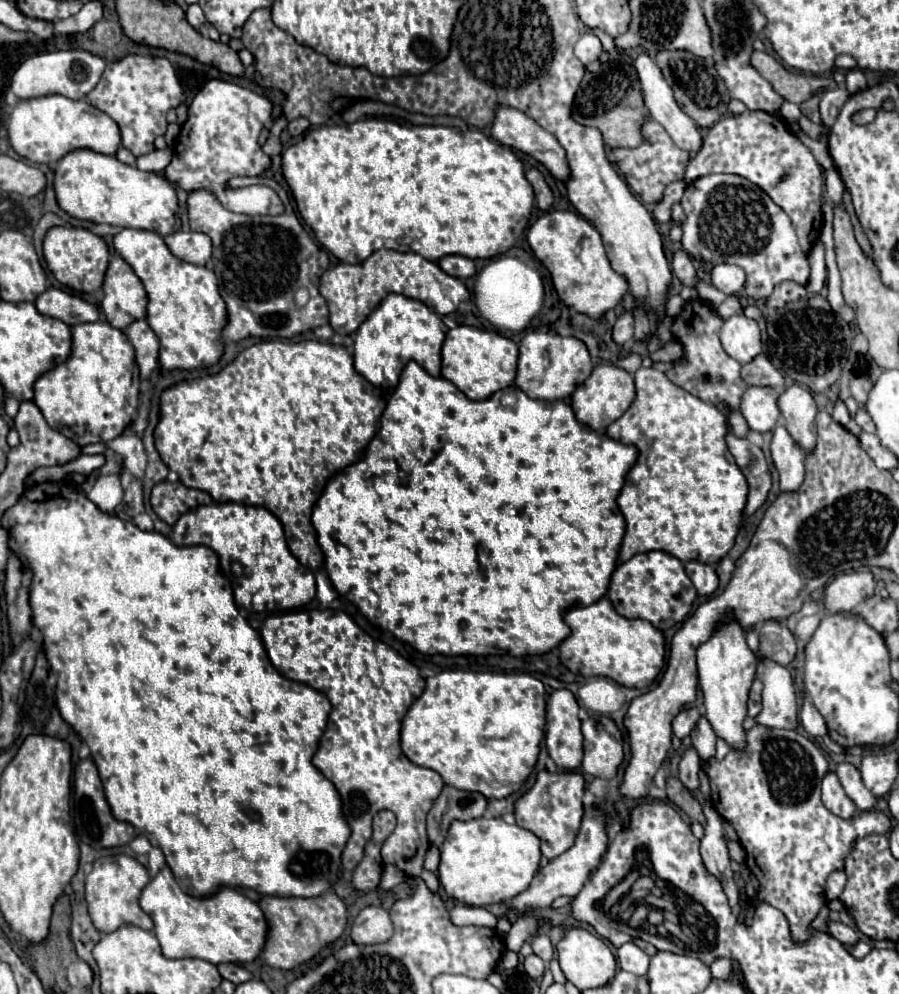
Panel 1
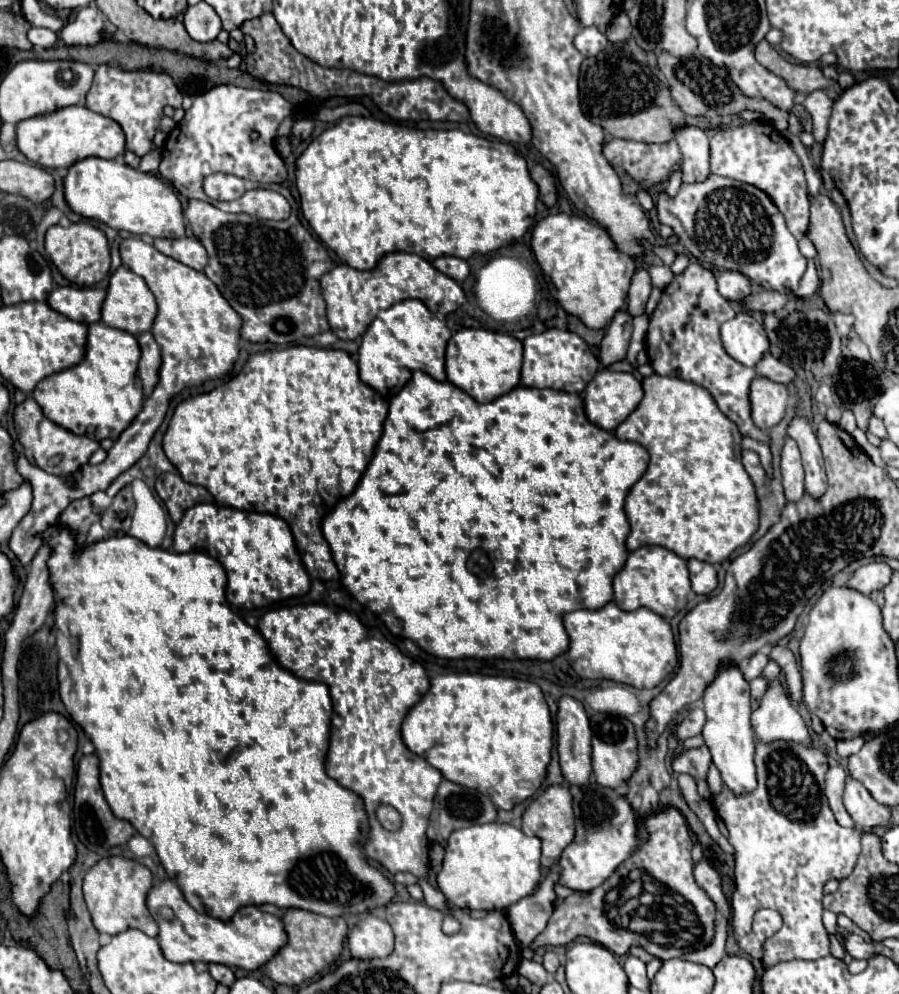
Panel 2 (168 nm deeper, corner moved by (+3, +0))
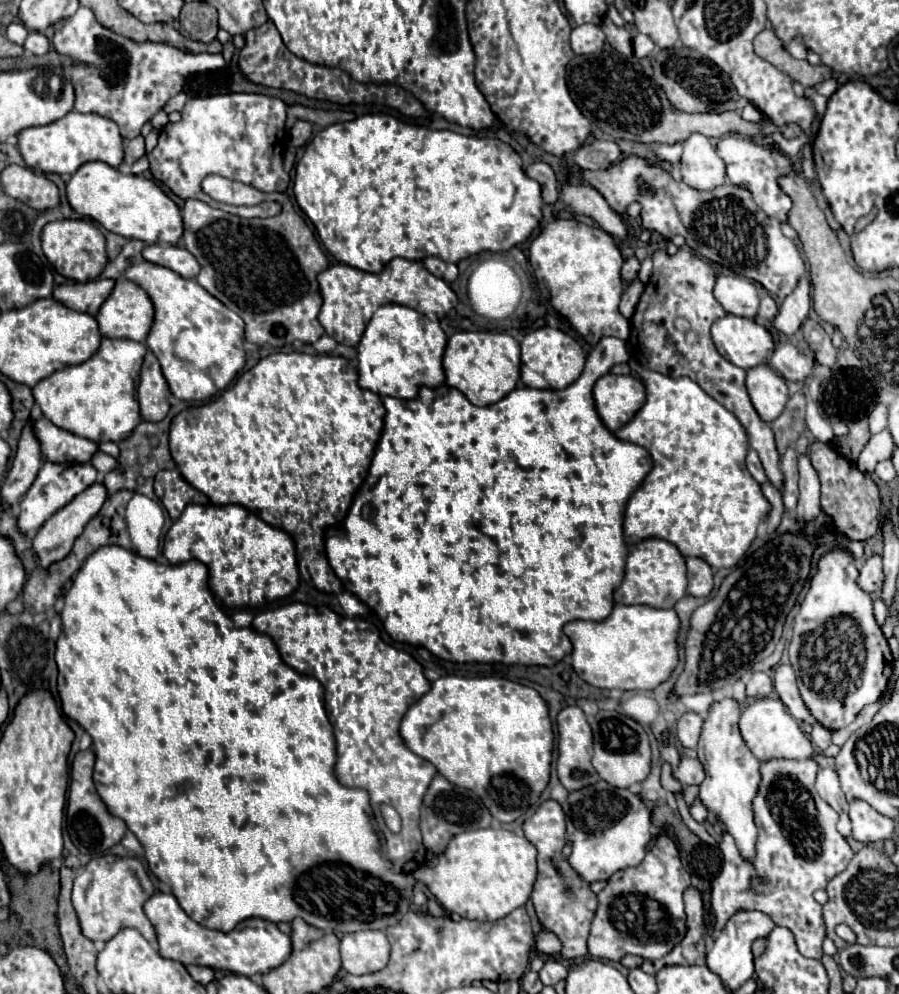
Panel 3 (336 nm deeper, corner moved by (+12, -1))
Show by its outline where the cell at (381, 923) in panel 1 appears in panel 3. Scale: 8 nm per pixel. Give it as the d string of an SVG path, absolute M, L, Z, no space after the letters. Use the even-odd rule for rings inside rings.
M355 932L343 936L341 960L343 968L355 976L383 970L389 962L389 942L385 932Z

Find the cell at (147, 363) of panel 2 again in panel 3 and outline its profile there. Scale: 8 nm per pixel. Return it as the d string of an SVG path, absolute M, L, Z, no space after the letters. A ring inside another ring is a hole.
M153 352L145 354L145 362L141 368L141 380L137 386L137 398L141 404L141 416L147 422L159 422L169 412L169 386L161 372L161 366Z

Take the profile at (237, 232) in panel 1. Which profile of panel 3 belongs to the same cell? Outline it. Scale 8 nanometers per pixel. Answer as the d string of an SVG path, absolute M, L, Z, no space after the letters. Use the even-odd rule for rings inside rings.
M273 194L273 200L281 200L281 214L265 220L245 220L189 198L181 212L185 222L183 242L201 264L197 282L243 318L245 338L249 342L275 348L295 340L313 344L325 332L317 320L323 304L317 274L323 272L329 262L321 242L305 218L297 214L289 196Z

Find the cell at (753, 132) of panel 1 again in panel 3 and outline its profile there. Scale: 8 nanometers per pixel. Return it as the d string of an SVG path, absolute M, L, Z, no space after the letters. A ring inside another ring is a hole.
M723 136L717 144L717 152L719 156L723 158L723 162L727 164L727 176L729 180L735 184L735 186L741 186L741 188L747 188L751 194L753 194L753 200L757 202L757 206L777 218L777 220L787 220L787 212L791 208L791 198L787 194L781 192L779 184L777 184L777 178L783 176L783 174L791 174L791 162L789 158L785 158L783 154L779 152L773 152L769 148L763 148L763 146L757 146L755 142L751 140L745 140L745 138L735 138L735 136Z

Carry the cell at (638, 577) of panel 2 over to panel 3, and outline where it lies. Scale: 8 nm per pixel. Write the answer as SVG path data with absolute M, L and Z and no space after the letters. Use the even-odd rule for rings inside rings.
M647 538L631 546L625 578L615 590L619 604L647 604L653 608L673 608L687 594L687 566L681 552L667 540Z

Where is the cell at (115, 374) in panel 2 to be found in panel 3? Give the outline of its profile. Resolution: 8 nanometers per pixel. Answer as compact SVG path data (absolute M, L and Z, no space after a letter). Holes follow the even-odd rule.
M103 338L99 350L87 362L67 366L43 378L33 388L35 402L45 418L67 432L93 442L121 442L131 436L135 426L141 422L137 382L145 352L147 346L143 342Z

